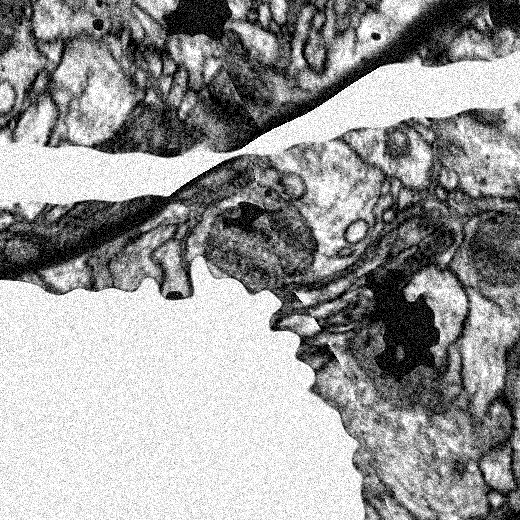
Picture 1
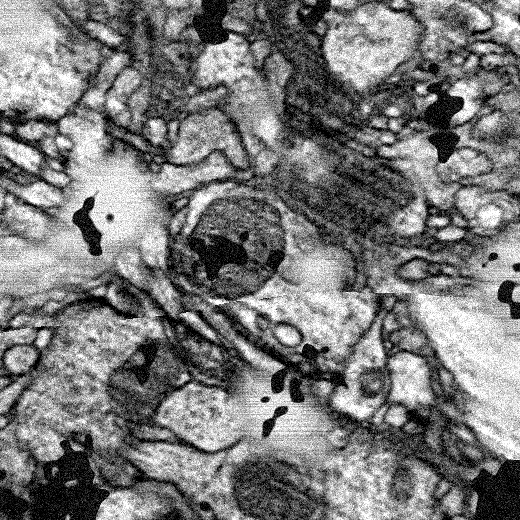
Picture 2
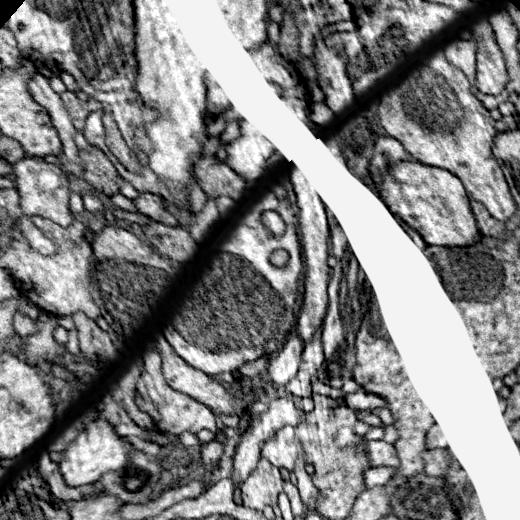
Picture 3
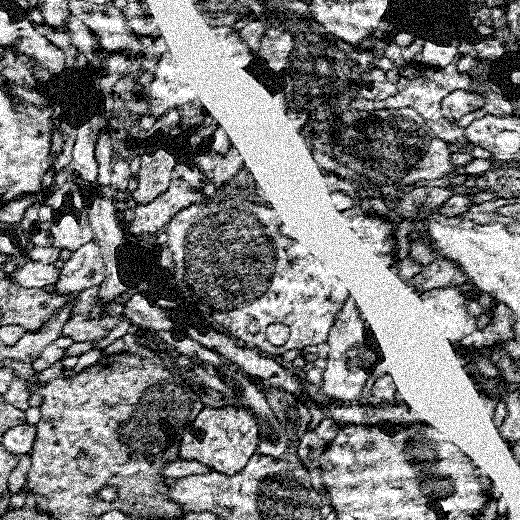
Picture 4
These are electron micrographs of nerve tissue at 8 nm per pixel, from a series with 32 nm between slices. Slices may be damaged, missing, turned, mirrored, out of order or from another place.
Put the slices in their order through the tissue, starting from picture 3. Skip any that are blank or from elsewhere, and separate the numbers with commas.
3, 4, 2, 1

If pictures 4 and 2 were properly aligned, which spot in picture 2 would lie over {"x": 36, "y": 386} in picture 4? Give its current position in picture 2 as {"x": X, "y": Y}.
{"x": 22, "y": 308}

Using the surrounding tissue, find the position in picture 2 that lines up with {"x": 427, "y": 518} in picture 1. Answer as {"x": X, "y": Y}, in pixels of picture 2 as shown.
{"x": 16, "y": 415}

